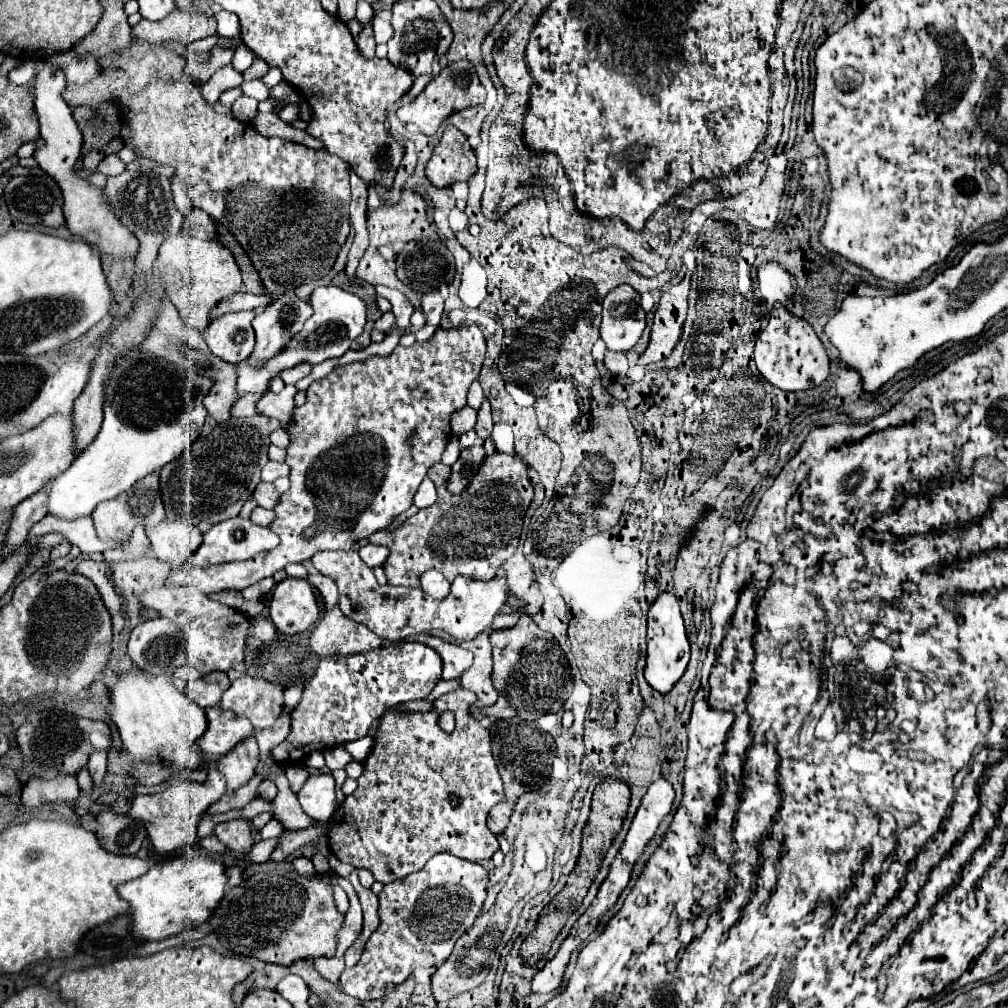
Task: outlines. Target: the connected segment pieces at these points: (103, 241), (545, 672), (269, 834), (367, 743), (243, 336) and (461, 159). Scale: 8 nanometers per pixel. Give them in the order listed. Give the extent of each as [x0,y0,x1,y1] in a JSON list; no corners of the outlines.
[[34,63,138,257],[484,615,574,721],[260,818,284,839],[344,736,374,762],[204,311,254,363],[426,125,476,187]]

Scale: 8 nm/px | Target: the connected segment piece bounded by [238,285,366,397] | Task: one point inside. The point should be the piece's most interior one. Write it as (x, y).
(339, 316)

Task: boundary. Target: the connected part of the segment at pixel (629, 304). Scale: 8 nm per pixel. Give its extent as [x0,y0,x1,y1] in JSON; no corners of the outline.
[600,285,646,351]

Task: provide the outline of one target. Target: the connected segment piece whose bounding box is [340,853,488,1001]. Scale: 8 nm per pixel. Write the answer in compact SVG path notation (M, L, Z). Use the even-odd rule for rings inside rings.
M438 853L434 855L418 873L412 873L404 877L402 881L394 881L390 885L384 885L380 891L380 907L378 907L378 929L370 935L366 941L364 953L360 961L352 969L344 969L340 977L340 987L346 995L358 999L358 1001L370 1001L380 999L388 987L388 983L400 985L406 981L406 977L416 967L438 967L444 963L458 937L470 929L474 923L484 899L486 899L486 887L488 887L488 871L480 863L472 863L466 859L460 859L450 853Z

